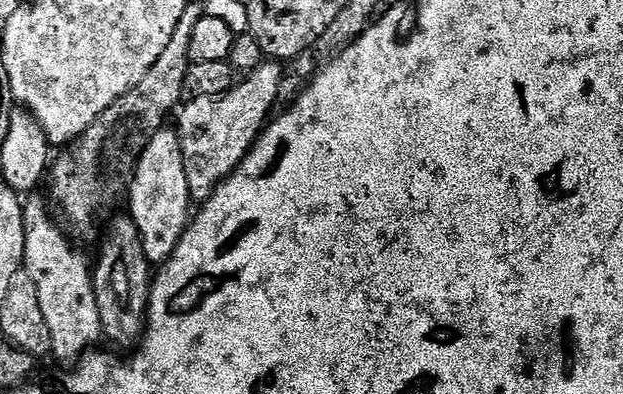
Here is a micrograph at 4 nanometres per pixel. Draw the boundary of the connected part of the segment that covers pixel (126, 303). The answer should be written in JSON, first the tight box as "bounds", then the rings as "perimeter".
{"bounds":[91,218,153,351],"perimeter":[[[113,218],[100,235],[101,247],[97,250],[97,263],[91,266],[93,291],[99,308],[101,332],[117,346],[132,351],[140,343],[147,325],[149,292],[153,289],[151,264],[143,252],[143,240],[132,218]]]}

